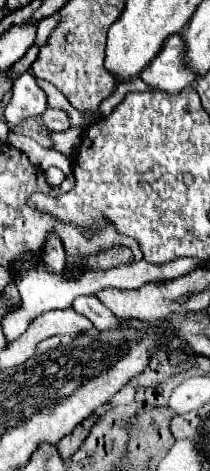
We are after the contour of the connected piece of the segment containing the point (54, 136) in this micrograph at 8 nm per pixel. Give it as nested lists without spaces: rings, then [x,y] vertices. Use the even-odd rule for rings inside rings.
[[[49,131],[47,137],[51,141],[51,149],[55,149],[67,157],[75,155],[75,151],[79,149],[79,141],[81,141],[81,137],[59,137],[59,133],[53,133],[53,131]]]

